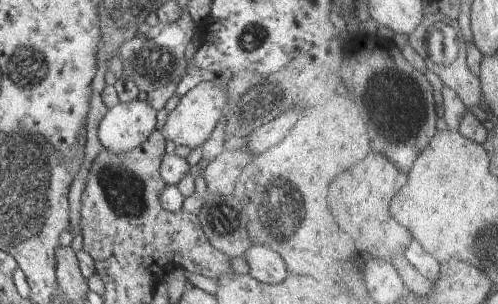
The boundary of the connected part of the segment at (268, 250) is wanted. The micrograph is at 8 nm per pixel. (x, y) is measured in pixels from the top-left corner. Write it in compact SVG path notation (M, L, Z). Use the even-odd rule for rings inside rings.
M270 243L267 245L252 244L244 255L249 266L249 274L262 283L279 284L290 278L284 259Z

